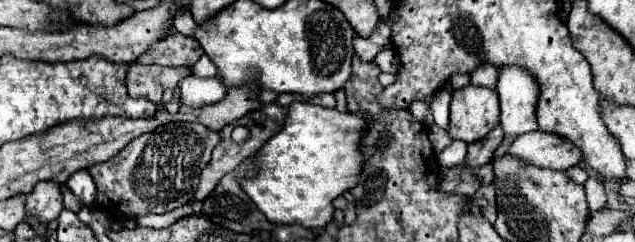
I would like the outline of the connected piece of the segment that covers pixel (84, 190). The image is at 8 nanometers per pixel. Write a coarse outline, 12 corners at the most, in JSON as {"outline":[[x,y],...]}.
{"outline":[[88,171],[74,173],[66,185],[84,207],[96,203]]}

